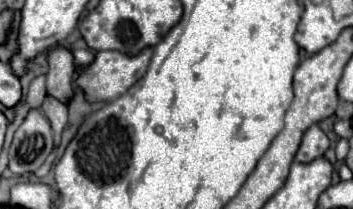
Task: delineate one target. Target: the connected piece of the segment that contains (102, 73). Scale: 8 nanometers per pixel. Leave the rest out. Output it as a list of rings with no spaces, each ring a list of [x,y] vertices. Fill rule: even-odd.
[[[143,48],[137,56],[125,56],[117,50],[103,50],[95,56],[93,64],[81,70],[77,86],[87,100],[115,100],[125,94],[149,66],[153,48]]]

